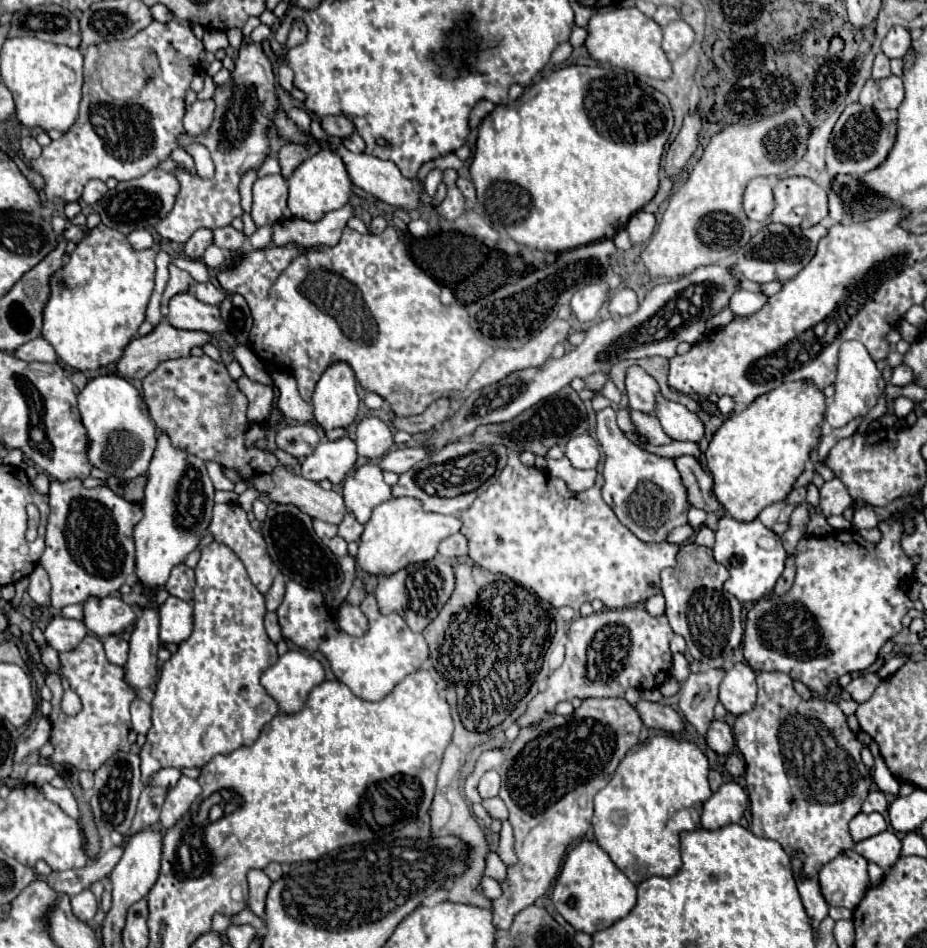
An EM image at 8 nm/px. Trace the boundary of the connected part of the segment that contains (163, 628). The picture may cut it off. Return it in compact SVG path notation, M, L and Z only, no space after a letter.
M169 596L163 602L159 614L161 614L161 626L159 626L161 642L179 644L191 636L191 630L193 630L193 616L191 616L193 606L191 606L191 602Z

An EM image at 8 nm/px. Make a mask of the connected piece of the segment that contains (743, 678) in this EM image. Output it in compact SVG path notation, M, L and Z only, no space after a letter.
M741 662L727 668L723 682L719 686L719 700L727 708L727 712L735 716L749 712L755 704L755 696L757 696L757 684L753 668Z

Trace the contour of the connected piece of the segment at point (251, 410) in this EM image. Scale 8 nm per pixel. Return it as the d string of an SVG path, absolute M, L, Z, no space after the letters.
M245 374L237 380L237 384L239 384L239 390L249 400L249 408L247 408L249 420L257 422L257 424L267 420L267 416L271 412L271 406L273 406L273 398L275 398L273 388L265 386L265 384L259 384L259 382L247 378Z

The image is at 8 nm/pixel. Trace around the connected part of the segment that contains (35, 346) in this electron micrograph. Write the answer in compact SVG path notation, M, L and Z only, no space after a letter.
M35 338L35 340L19 346L13 354L19 360L25 360L25 362L33 362L33 360L37 360L37 362L57 362L55 350L43 338Z

